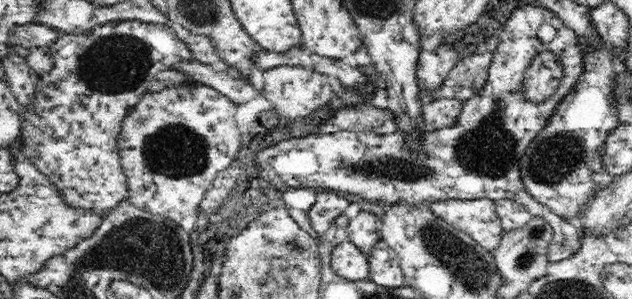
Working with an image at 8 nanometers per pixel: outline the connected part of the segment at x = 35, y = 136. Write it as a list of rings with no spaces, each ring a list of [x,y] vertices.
[[[141,21],[111,23],[80,35],[62,33],[50,47],[53,66],[40,75],[34,96],[23,106],[20,152],[51,181],[68,208],[83,214],[97,214],[102,220],[128,198],[127,177],[122,171],[117,140],[121,136],[122,122],[149,93],[160,71],[190,58],[189,49],[169,29],[169,24]]]

